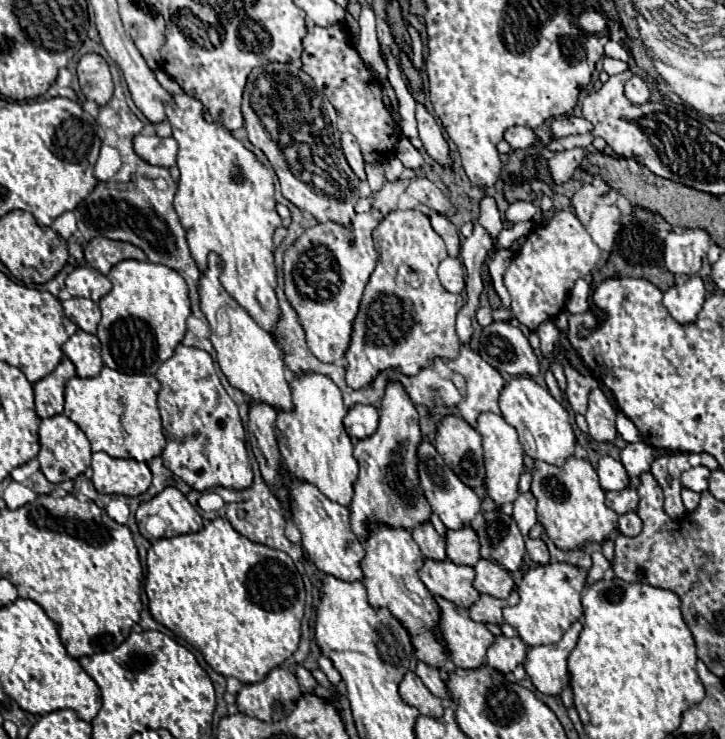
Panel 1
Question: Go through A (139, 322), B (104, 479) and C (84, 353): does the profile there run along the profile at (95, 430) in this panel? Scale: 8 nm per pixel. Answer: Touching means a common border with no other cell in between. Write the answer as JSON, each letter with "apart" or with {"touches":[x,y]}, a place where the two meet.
{"A":{"touches":[127,373]},"B":{"touches":[120,457]},"C":{"touches":[90,377]}}

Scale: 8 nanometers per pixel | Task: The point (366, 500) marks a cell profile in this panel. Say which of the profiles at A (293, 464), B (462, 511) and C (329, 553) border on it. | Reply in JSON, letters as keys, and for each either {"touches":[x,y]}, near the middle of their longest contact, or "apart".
{"A":{"touches":[358,473]},"B":{"touches":[419,479]},"C":{"touches":[351,529]}}

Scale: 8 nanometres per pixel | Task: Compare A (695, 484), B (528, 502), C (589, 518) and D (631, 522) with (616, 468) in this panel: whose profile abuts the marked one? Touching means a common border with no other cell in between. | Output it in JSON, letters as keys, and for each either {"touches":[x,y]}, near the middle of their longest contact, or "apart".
{"A":"apart","B":"apart","C":{"touches":[598,480]},"D":"apart"}

